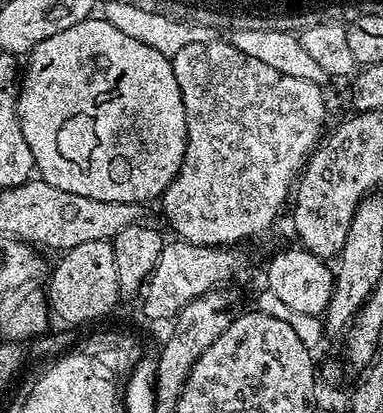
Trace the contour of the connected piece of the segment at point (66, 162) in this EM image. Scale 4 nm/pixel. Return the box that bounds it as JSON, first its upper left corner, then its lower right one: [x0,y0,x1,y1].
[17,18,187,204]

